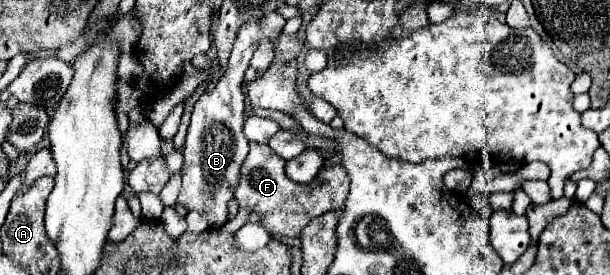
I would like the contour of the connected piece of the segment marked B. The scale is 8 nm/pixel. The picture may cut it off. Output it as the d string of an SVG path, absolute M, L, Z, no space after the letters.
M256 20L246 22L232 48L228 70L218 80L218 84L207 90L196 100L190 116L190 126L186 132L186 142L182 148L182 186L178 202L186 210L196 210L206 214L212 228L220 228L228 220L228 202L238 186L240 166L248 154L248 140L242 132L244 124L245 95L242 91L244 72L260 40L260 24Z

